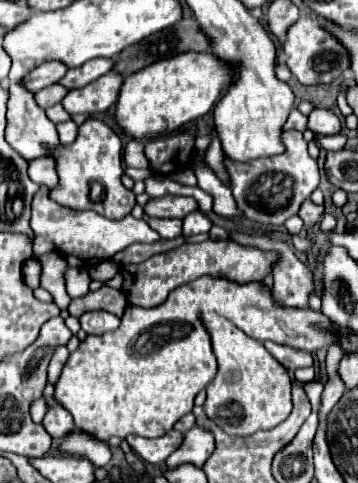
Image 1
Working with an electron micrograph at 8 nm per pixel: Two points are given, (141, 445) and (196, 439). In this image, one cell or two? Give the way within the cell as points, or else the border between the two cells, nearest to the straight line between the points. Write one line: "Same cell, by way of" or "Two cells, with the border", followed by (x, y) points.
Two cells, with the border (162, 466), (164, 462), (184, 443), (184, 433)

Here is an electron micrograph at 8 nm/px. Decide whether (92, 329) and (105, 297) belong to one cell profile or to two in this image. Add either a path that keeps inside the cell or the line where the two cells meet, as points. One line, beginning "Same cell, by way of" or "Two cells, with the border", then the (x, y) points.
Two cells, with the border (79, 318), (81, 318), (85, 313), (88, 313), (89, 311), (96, 310), (103, 310), (112, 313), (114, 316), (120, 318)

